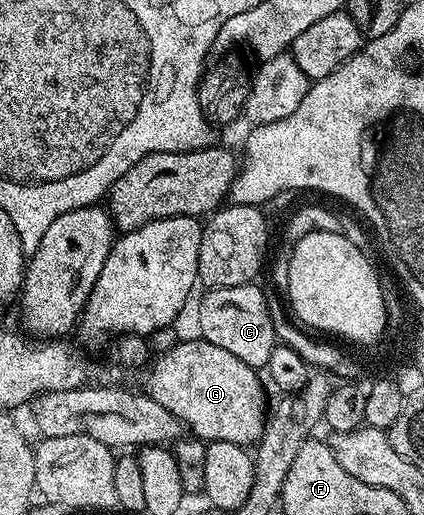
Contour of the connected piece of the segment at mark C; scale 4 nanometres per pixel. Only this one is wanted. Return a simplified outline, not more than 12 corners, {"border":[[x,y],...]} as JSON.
{"border":[[252,282],[204,291],[198,335],[263,370],[277,337]]}

